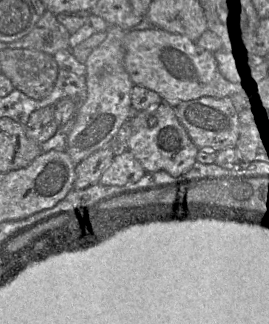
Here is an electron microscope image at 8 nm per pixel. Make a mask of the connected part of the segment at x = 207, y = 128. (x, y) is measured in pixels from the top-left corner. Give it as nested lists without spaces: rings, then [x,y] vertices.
[[[200,97],[181,103],[175,108],[176,116],[193,144],[199,149],[218,152],[235,148],[239,138],[239,122],[232,98]]]

